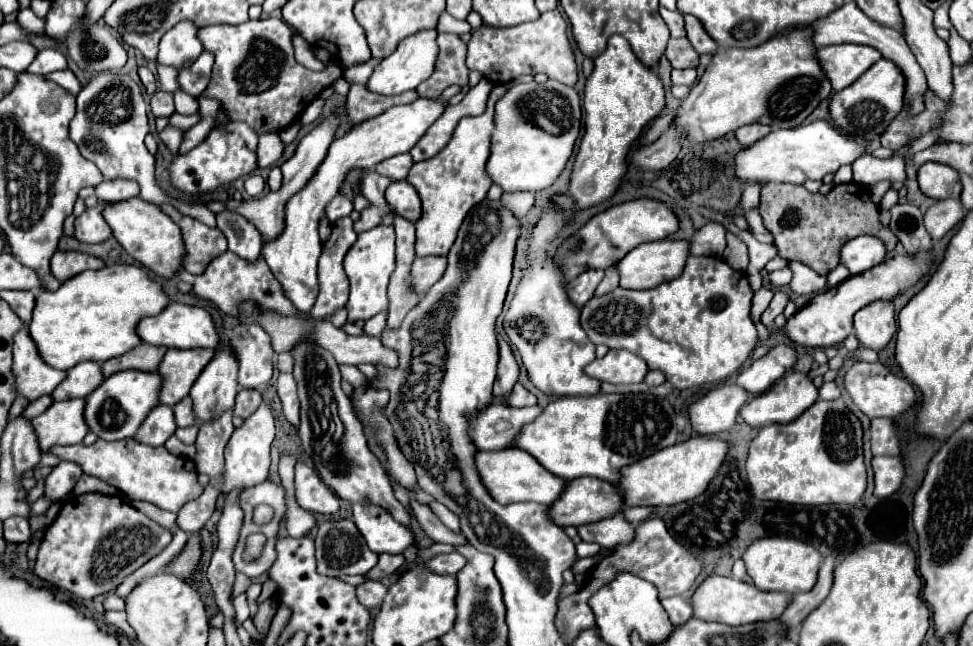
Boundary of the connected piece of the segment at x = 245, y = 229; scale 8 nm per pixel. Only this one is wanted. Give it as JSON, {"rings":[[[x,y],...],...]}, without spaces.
{"rings":[[[219,212],[217,226],[229,240],[229,250],[245,260],[257,260],[261,254],[261,236],[253,224],[235,212]]]}

